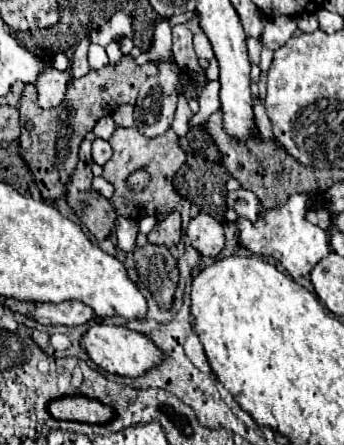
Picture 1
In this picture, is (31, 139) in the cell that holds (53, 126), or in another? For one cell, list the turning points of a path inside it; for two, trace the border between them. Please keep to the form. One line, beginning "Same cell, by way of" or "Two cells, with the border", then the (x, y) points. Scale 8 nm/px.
Same cell, by way of (33, 133)

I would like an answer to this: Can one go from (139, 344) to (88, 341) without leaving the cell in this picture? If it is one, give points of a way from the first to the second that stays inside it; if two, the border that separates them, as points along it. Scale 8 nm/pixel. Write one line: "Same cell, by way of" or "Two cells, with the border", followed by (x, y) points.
Same cell, by way of (132, 350), (98, 343)

